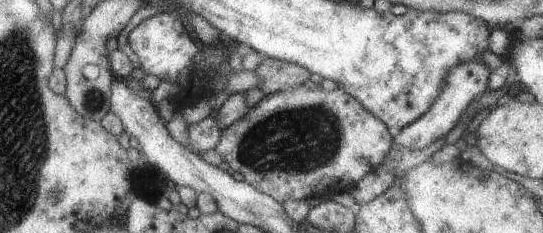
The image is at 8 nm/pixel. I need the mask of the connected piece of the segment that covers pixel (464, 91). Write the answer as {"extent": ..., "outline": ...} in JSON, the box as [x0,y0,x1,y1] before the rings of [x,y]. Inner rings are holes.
{"extent":[393,61,491,151],"outline":[[[462,61],[460,65],[452,67],[446,80],[446,87],[442,89],[441,96],[438,97],[430,111],[402,128],[401,133],[393,137],[393,144],[402,145],[404,149],[410,151],[420,151],[428,145],[432,145],[434,141],[445,138],[447,133],[458,125],[460,117],[464,115],[464,111],[468,109],[472,99],[476,99],[478,95],[483,95],[484,91],[488,91],[488,76],[491,71],[483,61]]]}

